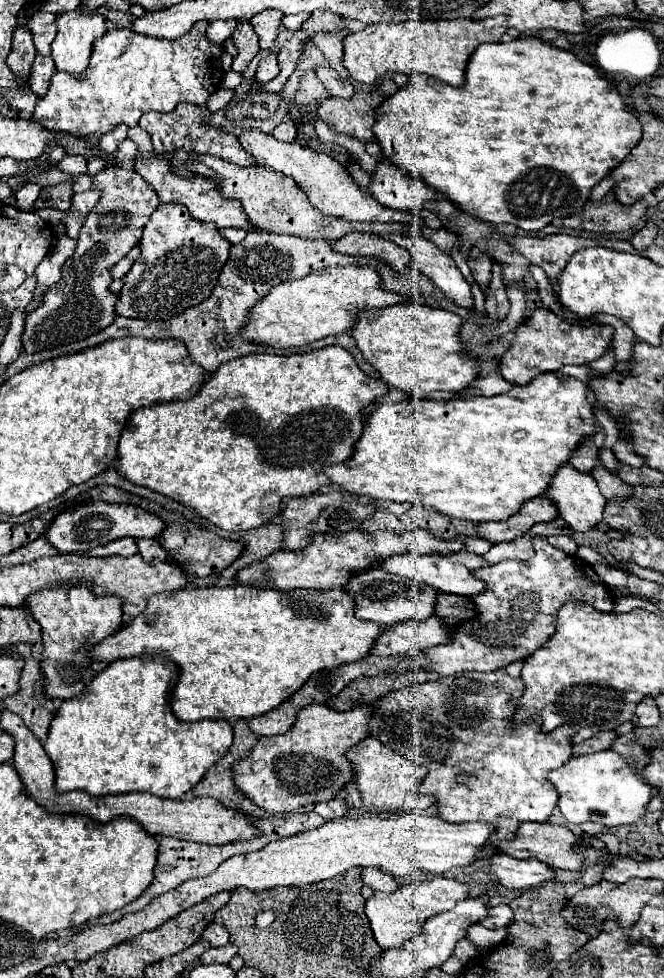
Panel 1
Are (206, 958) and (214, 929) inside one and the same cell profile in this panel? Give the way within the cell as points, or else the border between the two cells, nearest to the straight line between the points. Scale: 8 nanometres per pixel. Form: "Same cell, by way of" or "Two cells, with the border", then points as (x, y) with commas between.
Two cells, with the border (212, 947), (221, 947), (225, 944), (228, 944), (230, 941)

